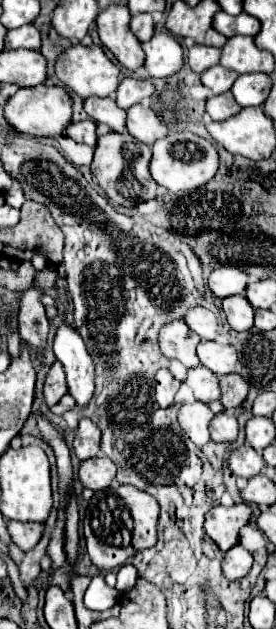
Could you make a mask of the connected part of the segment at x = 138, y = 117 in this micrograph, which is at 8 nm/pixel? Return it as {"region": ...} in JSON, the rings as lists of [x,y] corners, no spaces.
{"region":[[[134,104],[128,108],[128,120],[126,120],[128,134],[132,134],[136,140],[152,146],[156,140],[166,136],[166,124],[156,116],[156,112],[150,106]]]}

